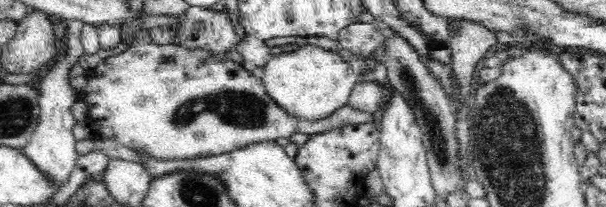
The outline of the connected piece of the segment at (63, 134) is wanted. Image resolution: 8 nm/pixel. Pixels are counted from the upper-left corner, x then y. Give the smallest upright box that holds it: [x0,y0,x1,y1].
[20,21,84,186]

